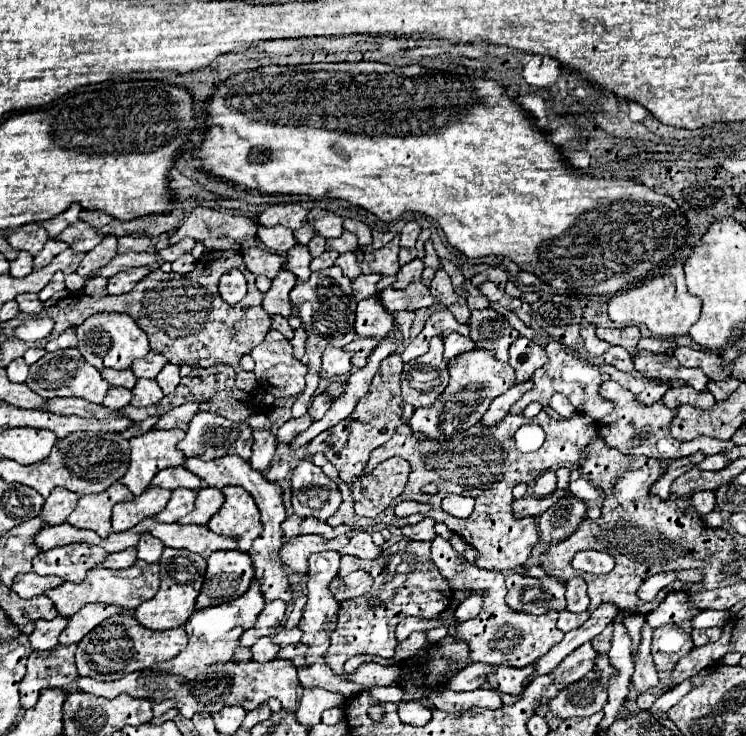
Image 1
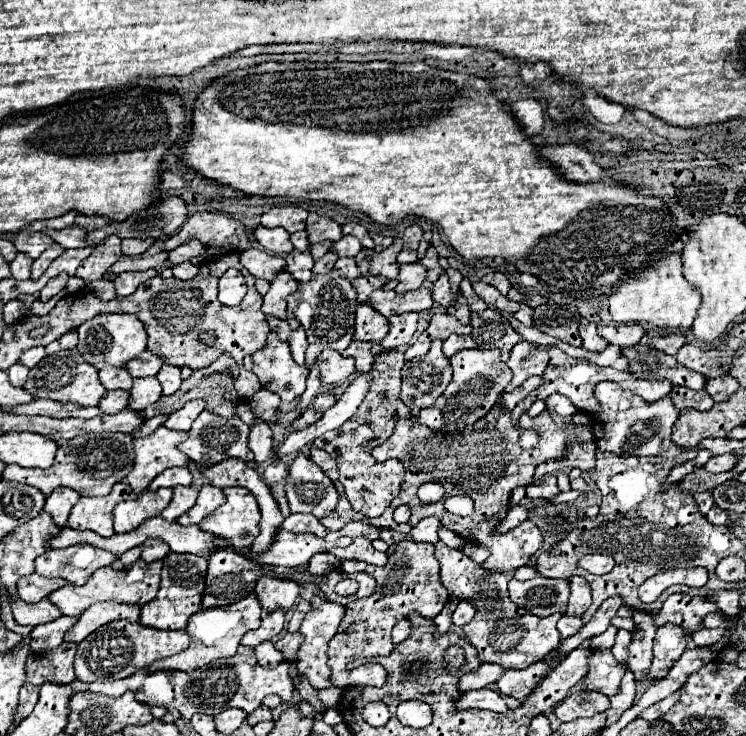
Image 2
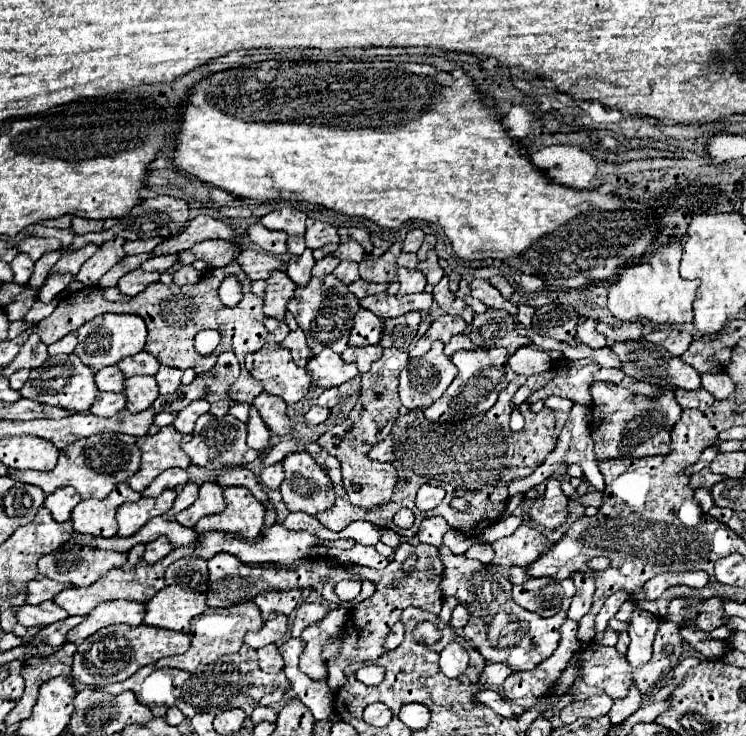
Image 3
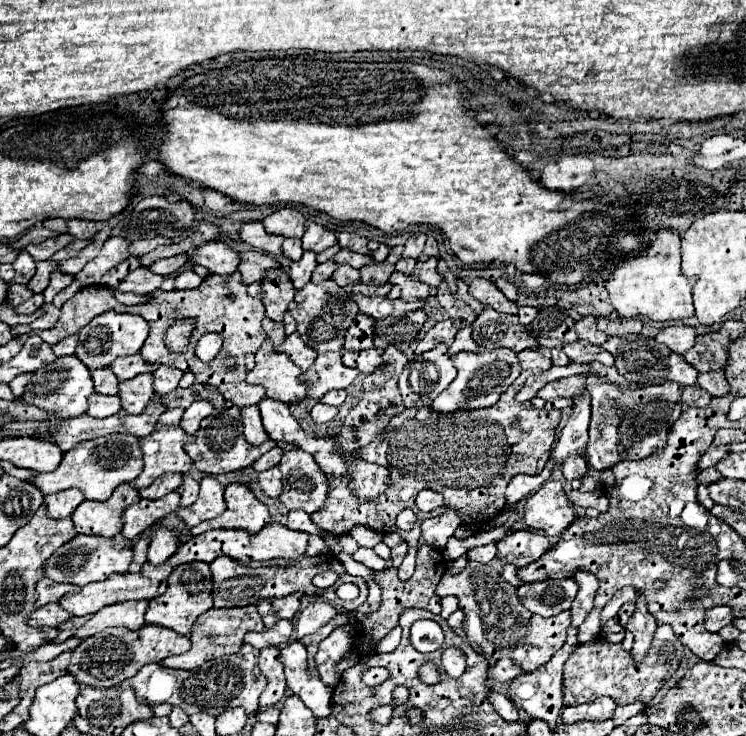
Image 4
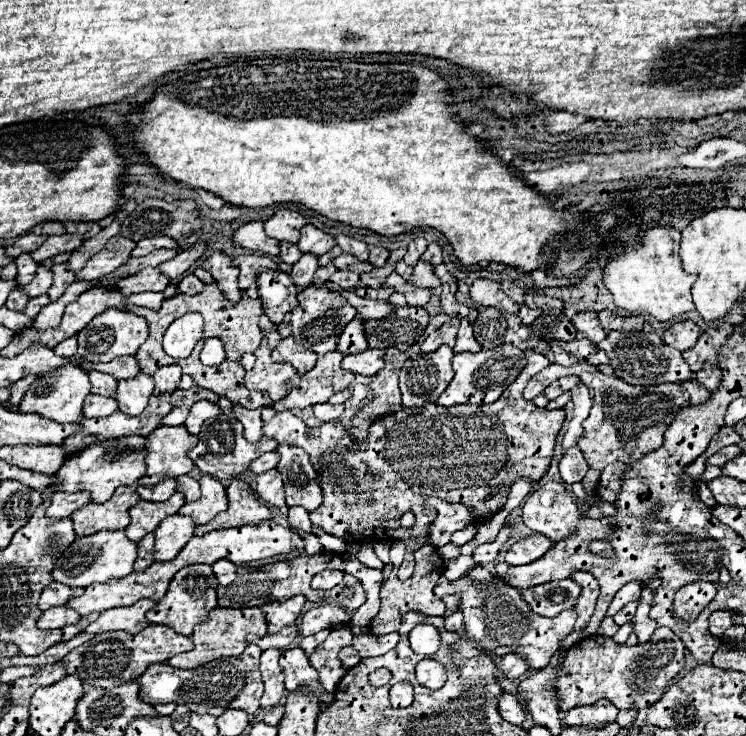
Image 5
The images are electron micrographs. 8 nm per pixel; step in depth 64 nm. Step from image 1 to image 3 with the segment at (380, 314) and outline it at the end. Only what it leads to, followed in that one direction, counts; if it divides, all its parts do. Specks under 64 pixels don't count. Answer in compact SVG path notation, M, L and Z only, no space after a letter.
M360 308L354 316L350 346L370 346L378 344L384 332L384 322L376 314L372 314L366 308Z

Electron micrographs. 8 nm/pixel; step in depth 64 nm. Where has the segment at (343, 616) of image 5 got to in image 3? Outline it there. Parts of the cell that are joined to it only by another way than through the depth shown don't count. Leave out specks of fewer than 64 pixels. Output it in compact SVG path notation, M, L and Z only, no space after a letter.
M310 602L300 604L300 606L296 608L296 612L294 612L294 622L292 622L290 634L292 634L294 638L300 636L300 632L302 632L308 624L320 620L320 616L324 616L326 610L328 610L326 604L310 604Z

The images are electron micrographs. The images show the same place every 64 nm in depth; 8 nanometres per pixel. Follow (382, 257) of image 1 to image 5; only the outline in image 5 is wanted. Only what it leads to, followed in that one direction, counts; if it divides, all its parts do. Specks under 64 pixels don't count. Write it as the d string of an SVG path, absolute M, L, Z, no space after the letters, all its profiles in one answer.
M398 248L398 250L394 250L394 252L390 254L390 258L386 260L384 266L374 268L372 272L364 272L364 274L360 274L360 282L358 282L358 284L360 284L360 286L370 286L370 288L382 288L384 280L394 272L396 262L402 260L404 254L406 254L406 248Z

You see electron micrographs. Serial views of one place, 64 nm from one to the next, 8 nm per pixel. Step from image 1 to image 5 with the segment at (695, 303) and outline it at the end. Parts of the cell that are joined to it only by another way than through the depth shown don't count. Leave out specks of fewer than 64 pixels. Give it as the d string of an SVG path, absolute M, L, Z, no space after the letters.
M650 228L642 232L642 244L628 248L610 258L604 268L604 284L614 296L614 304L628 316L648 314L660 322L678 318L694 310L690 288L696 276L682 270L680 264L680 232L674 228Z

